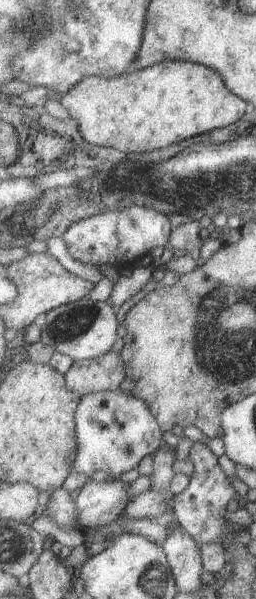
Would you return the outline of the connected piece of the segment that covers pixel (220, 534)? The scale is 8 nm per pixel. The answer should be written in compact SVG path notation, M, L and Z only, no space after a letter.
M205 442L194 443L188 457L194 462L195 474L191 477L188 489L174 496L174 512L179 524L194 536L200 547L206 543L222 543L228 534L232 536L230 528L235 524L226 518L226 514L229 511L228 504L238 496L239 492L234 490L230 478L218 464L218 456L205 445Z

